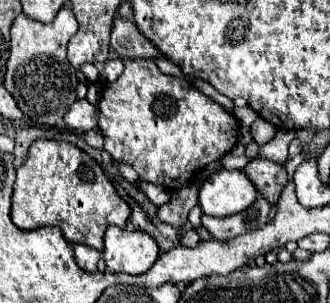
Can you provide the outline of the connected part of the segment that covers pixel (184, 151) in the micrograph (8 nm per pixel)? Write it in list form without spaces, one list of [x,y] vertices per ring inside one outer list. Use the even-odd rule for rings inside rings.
[[[124,60],[124,72],[118,76],[118,80],[102,88],[98,110],[98,128],[104,136],[104,150],[114,160],[130,164],[142,180],[160,184],[164,188],[170,188],[172,182],[182,176],[182,172],[200,170],[228,154],[238,142],[240,124],[234,114],[226,112],[218,102],[190,86],[186,78],[162,74],[154,60]]]

